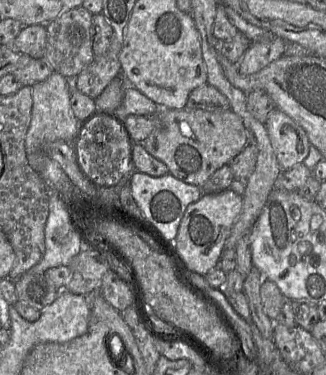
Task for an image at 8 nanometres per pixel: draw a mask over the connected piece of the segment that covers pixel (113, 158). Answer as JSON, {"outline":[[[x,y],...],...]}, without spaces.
{"outline":[[[95,113],[82,122],[73,143],[77,162],[84,175],[97,187],[124,186],[134,172],[133,142],[124,126],[113,114]]]}

